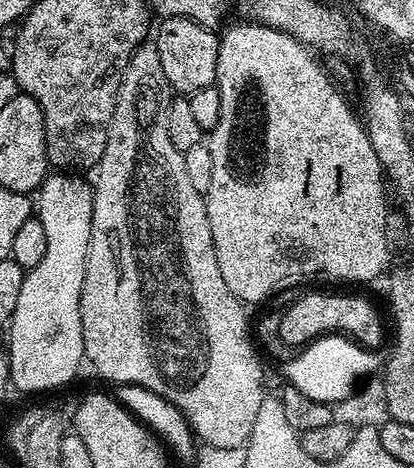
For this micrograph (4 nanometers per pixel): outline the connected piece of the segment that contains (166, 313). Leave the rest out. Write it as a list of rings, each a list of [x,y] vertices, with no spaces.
[[[144,41],[133,53],[123,74],[111,124],[107,126],[105,153],[94,172],[94,175],[96,174],[95,179],[93,178],[95,200],[91,218],[91,240],[89,241],[89,257],[85,265],[85,281],[81,285],[83,351],[90,353],[91,359],[98,364],[99,371],[109,377],[108,384],[143,386],[159,394],[184,415],[185,421],[200,444],[208,443],[217,445],[220,449],[233,449],[244,446],[248,437],[253,433],[253,421],[257,418],[265,394],[263,367],[259,364],[261,355],[253,342],[253,331],[249,323],[247,327],[248,308],[239,302],[236,295],[229,293],[229,285],[225,285],[225,277],[221,277],[221,268],[217,265],[217,249],[213,249],[213,233],[209,229],[207,200],[197,193],[197,189],[193,189],[188,175],[185,174],[183,152],[175,148],[173,141],[169,141],[169,132],[165,130],[165,113],[169,109],[172,98],[173,92],[171,86],[167,84],[165,69],[161,69],[161,53],[157,53],[154,42]]]

